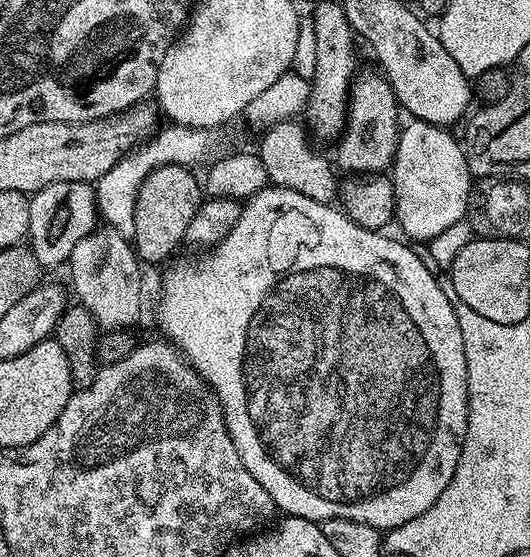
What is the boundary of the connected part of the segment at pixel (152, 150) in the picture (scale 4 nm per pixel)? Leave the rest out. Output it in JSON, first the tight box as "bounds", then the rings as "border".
{"bounds":[94,124,212,239],"border":[[[168,124],[157,129],[155,135],[147,142],[130,151],[106,176],[102,176],[94,184],[96,191],[96,208],[99,217],[109,226],[113,226],[126,239],[131,239],[134,232],[134,208],[138,188],[142,188],[142,180],[150,176],[156,166],[164,166],[168,162],[177,162],[180,166],[195,167],[195,162],[200,162],[212,150],[211,129],[194,130],[191,126],[178,126]]]}

